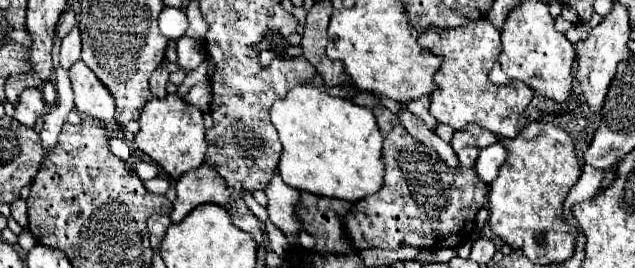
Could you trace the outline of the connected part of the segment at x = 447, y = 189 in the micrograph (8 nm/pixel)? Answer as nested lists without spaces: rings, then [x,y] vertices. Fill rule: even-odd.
[[[358,92],[358,96],[354,96],[352,102],[368,106],[376,116],[376,122],[378,122],[380,132],[384,136],[386,176],[384,176],[384,186],[382,186],[382,190],[378,194],[356,202],[350,208],[350,212],[346,214],[346,220],[344,220],[346,238],[358,250],[360,250],[360,238],[370,248],[390,250],[396,250],[402,246],[416,246],[416,248],[428,248],[428,250],[458,248],[462,244],[462,240],[468,240],[474,234],[474,230],[476,230],[476,214],[486,202],[486,194],[488,194],[490,186],[476,178],[476,158],[478,158],[482,148],[486,148],[486,146],[490,146],[490,144],[494,144],[498,140],[496,134],[492,134],[488,130],[480,130],[480,126],[468,126],[466,130],[454,132],[452,148],[456,150],[456,156],[460,158],[460,170],[448,170],[448,166],[444,166],[444,162],[440,162],[440,158],[436,158],[436,150],[424,146],[422,142],[416,142],[416,138],[412,138],[404,130],[404,126],[398,122],[396,114],[390,112],[388,108],[384,108],[378,98],[374,98],[368,92]]]

